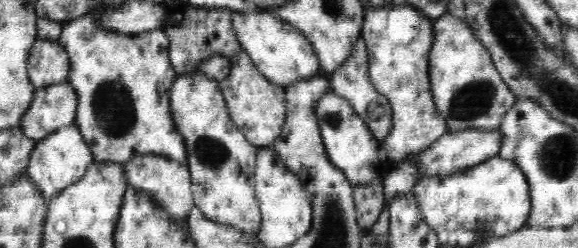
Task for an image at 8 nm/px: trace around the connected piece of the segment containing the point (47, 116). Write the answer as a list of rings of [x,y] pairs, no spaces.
[[[70,83],[52,84],[38,88],[33,95],[33,101],[29,105],[28,111],[21,117],[20,126],[24,135],[28,138],[34,138],[36,142],[42,138],[56,133],[57,129],[66,127],[75,121],[78,109],[78,99],[76,91],[73,90]]]

